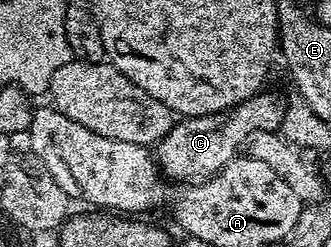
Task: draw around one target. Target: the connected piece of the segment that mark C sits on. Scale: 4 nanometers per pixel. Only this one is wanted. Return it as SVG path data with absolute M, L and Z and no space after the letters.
M262 92L234 106L224 114L208 114L198 118L182 117L174 121L171 132L155 147L160 169L177 180L200 180L218 174L226 162L246 145L255 132L280 131L286 107L273 94Z

